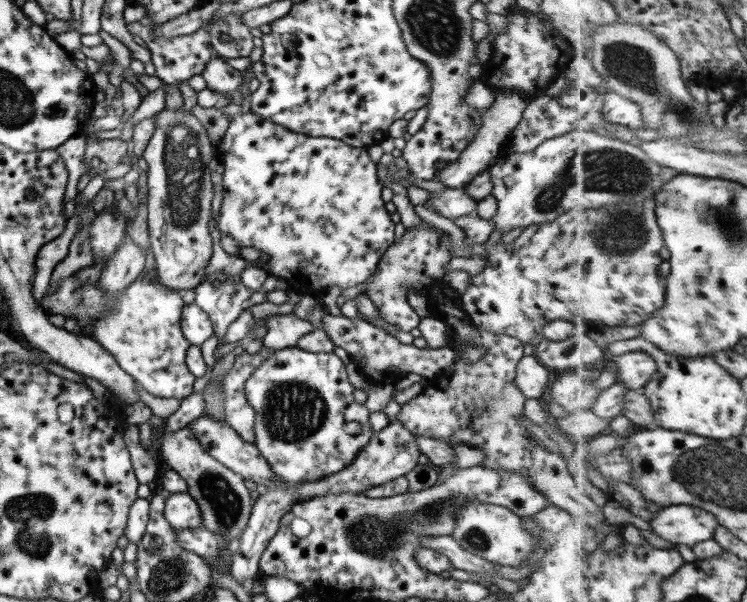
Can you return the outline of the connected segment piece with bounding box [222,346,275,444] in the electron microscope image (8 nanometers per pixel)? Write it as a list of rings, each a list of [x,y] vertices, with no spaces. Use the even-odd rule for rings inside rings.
[[[265,346],[256,355],[238,351],[234,365],[223,377],[225,422],[240,435],[244,442],[255,444],[253,424],[256,416],[255,410],[248,404],[244,384],[252,376],[252,372],[257,370],[258,366],[261,366],[274,351],[274,348]]]

